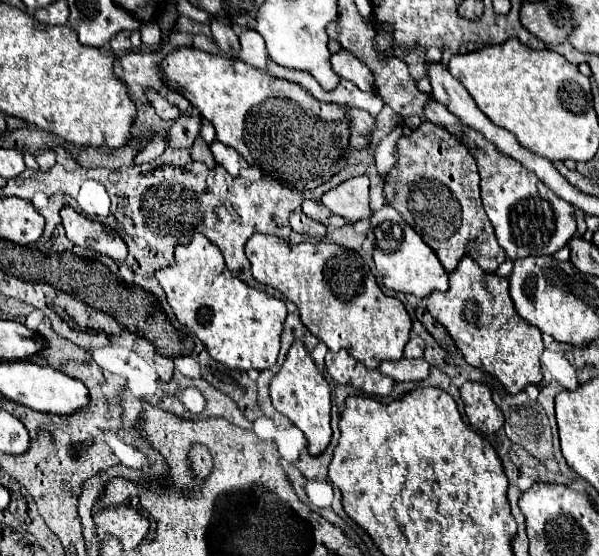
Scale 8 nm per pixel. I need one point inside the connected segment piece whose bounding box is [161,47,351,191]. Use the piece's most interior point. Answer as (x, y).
(302, 142)

